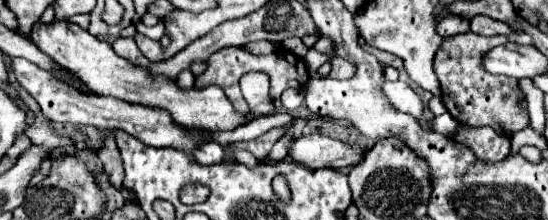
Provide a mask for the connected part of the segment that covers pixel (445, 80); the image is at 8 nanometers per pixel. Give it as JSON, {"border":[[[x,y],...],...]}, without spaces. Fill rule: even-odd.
{"border":[[[477,33],[445,37],[435,55],[435,73],[441,83],[443,103],[453,115],[453,119],[471,127],[493,127],[497,133],[509,139],[515,131],[521,131],[529,125],[527,113],[521,111],[521,107],[517,105],[517,99],[521,97],[517,79],[505,75],[491,75],[481,67],[483,53],[505,41],[505,35],[485,37]]]}

